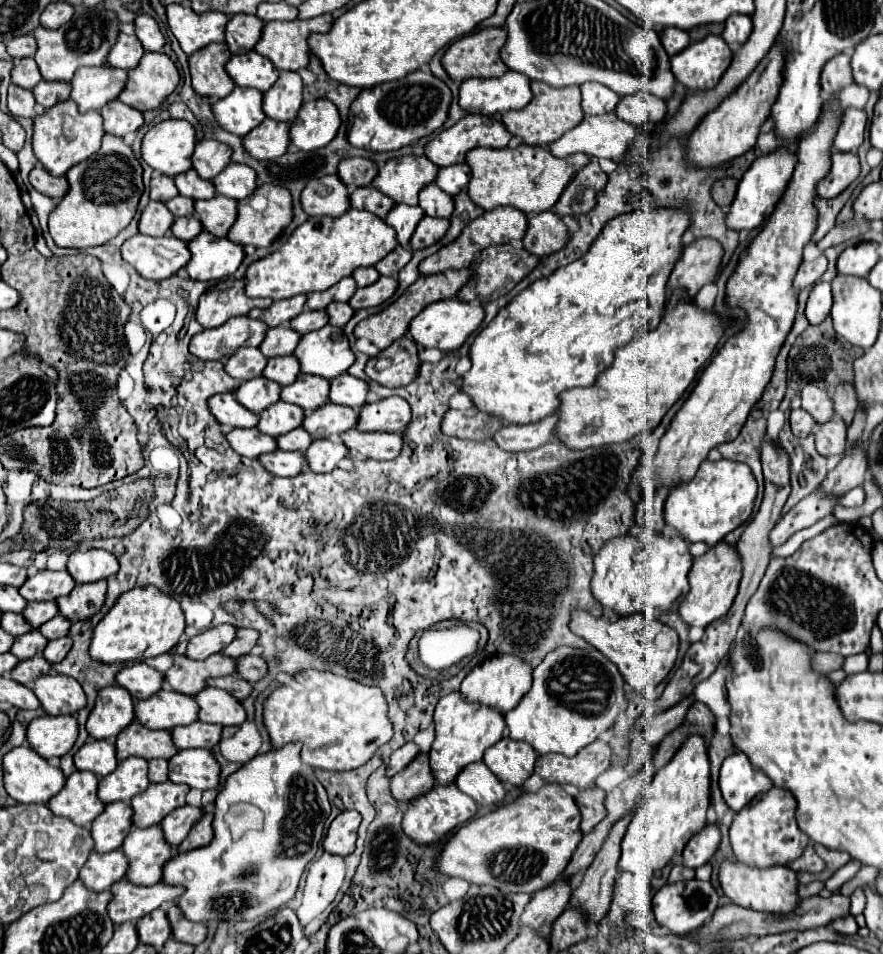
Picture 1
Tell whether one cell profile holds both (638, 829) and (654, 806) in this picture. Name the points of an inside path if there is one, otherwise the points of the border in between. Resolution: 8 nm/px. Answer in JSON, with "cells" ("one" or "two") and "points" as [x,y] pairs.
{"cells":"one","points":[[642,815]]}

